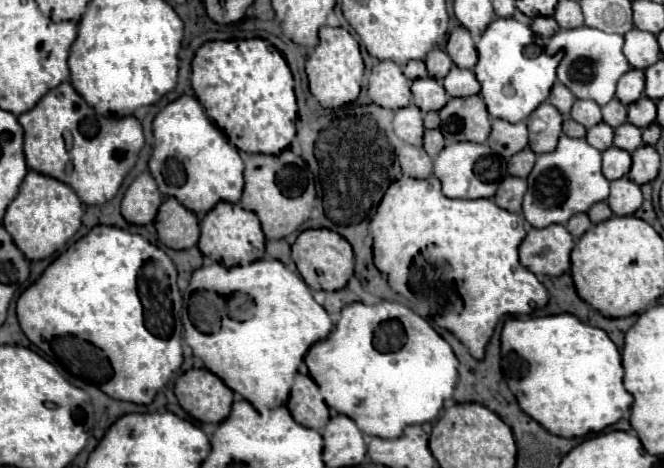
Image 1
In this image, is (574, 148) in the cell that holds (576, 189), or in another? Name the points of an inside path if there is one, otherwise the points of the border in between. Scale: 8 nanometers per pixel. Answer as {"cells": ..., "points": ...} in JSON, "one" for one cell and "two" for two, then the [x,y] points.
{"cells":"one","points":[[567,170]]}

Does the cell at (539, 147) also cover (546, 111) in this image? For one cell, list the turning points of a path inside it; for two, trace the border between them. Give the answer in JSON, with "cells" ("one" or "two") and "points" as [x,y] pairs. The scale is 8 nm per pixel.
{"cells":"one","points":[[551,127]]}

